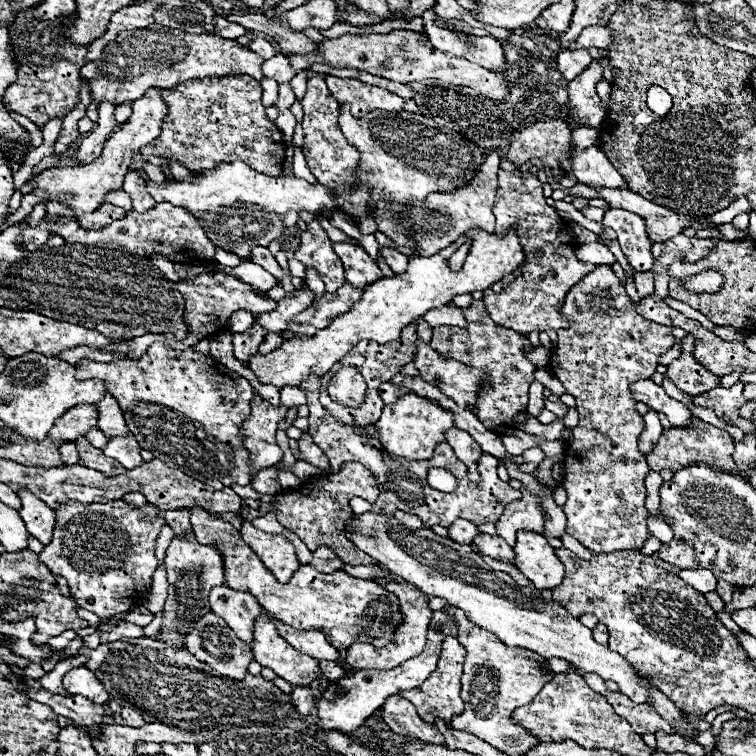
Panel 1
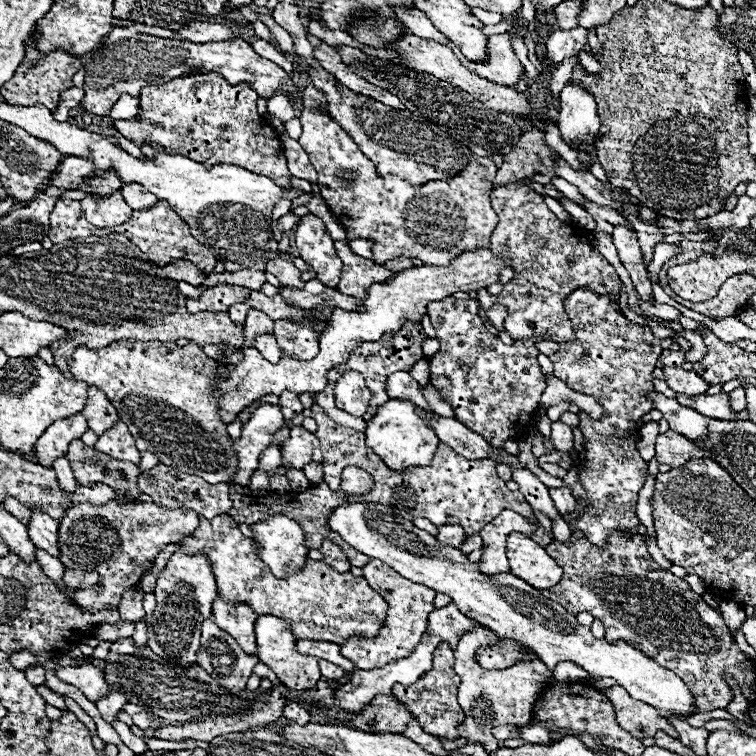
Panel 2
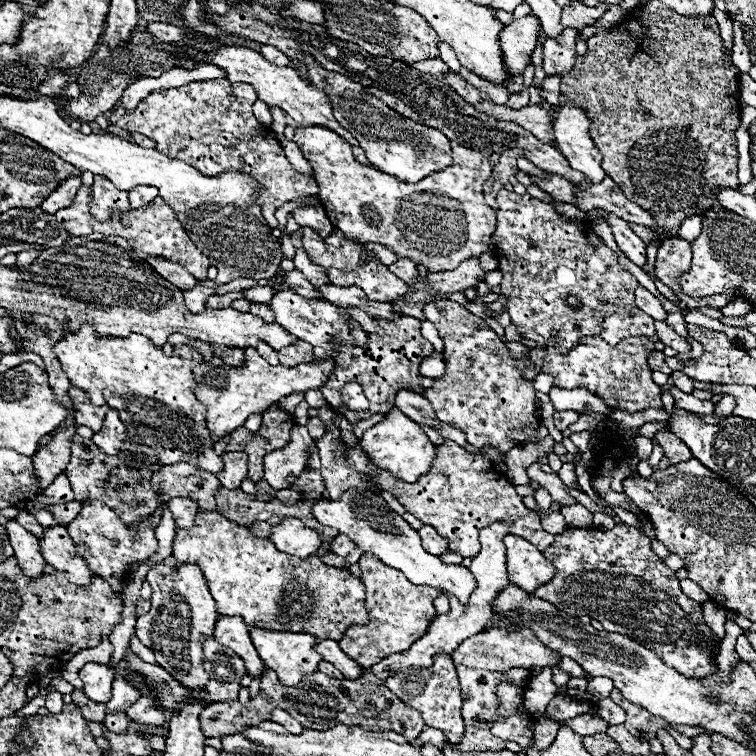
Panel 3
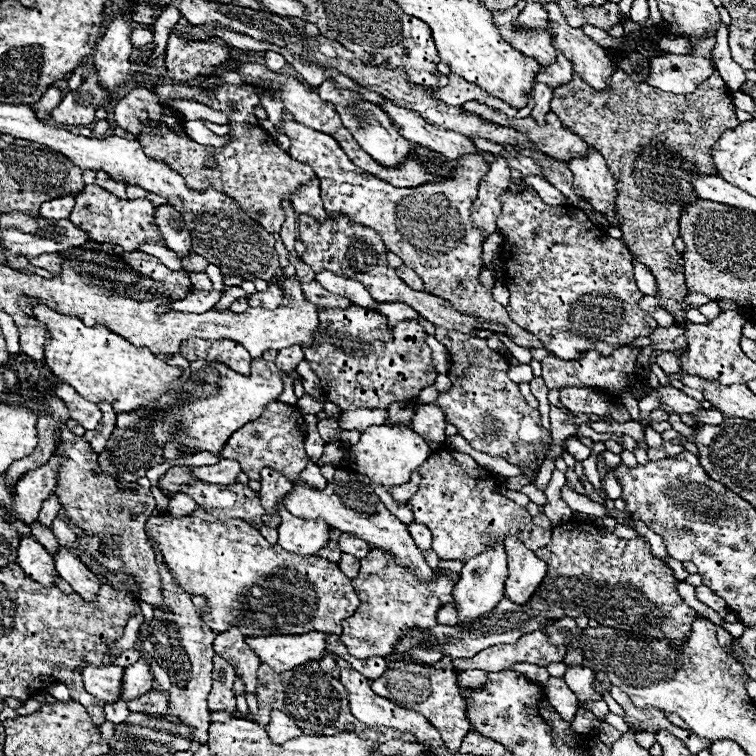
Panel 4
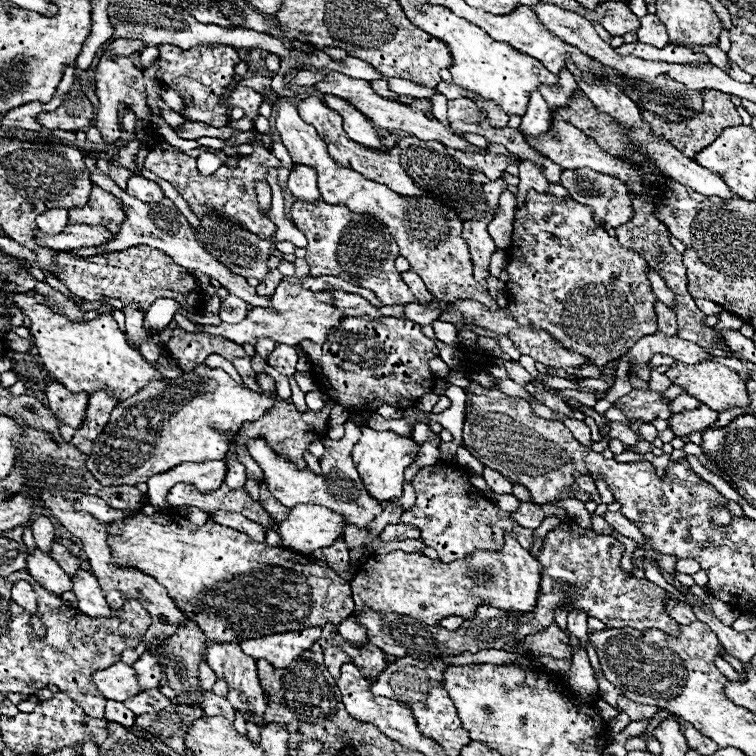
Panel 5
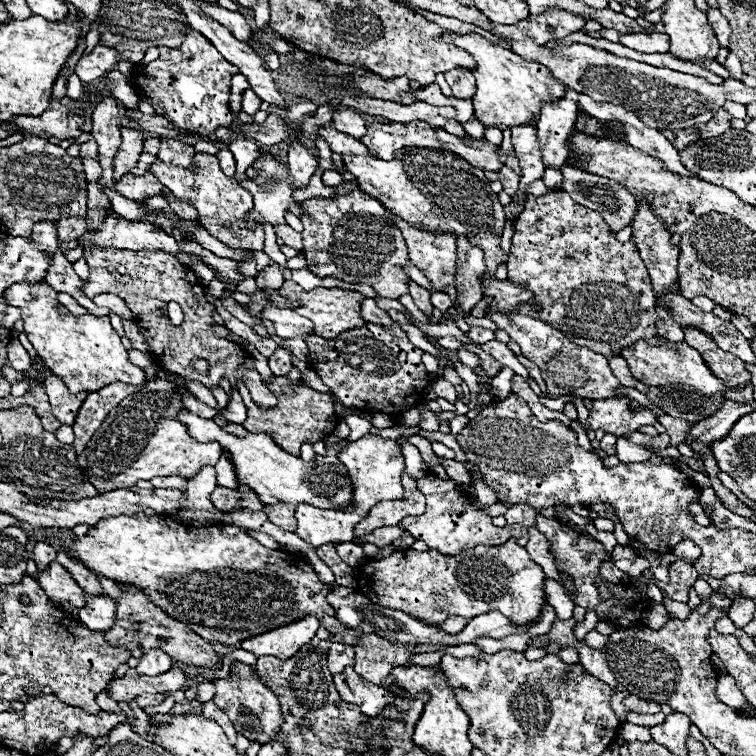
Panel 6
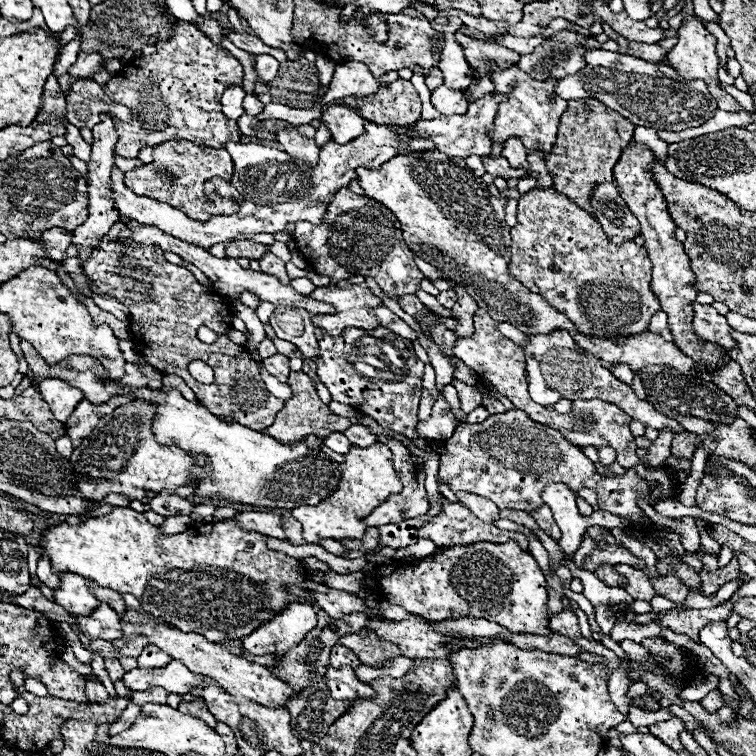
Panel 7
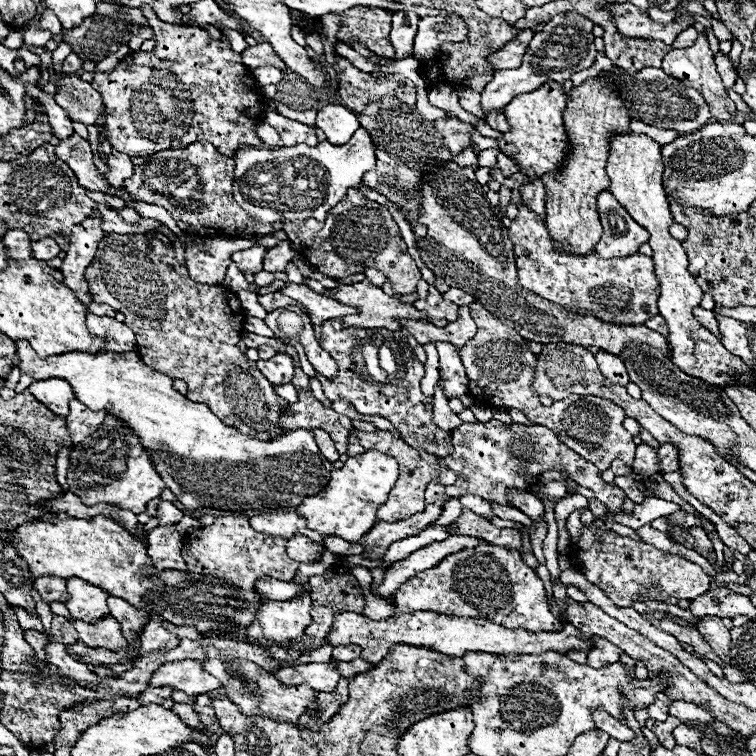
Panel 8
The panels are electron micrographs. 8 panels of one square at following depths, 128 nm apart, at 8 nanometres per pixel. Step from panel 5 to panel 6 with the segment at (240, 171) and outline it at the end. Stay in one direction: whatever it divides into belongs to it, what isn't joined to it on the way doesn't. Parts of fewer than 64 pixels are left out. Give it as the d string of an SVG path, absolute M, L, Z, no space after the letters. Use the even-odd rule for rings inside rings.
M196 152L194 154L194 170L172 166L164 162L150 164L150 174L154 174L176 198L192 204L198 212L200 224L216 236L220 242L224 242L230 248L242 248L242 250L262 250L264 248L264 228L260 224L254 224L254 228L248 228L248 212L254 208L252 194L236 180L222 174L218 166L218 158L212 154ZM228 228L232 228L234 234L228 234Z

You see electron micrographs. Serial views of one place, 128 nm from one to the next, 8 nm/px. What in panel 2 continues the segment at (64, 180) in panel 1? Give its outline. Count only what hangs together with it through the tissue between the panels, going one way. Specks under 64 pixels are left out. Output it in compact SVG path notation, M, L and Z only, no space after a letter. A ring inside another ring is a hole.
M110 168L102 176L94 174L90 178L84 178L78 190L86 190L88 196L94 196L94 198L108 198L114 192L118 192L120 188L122 188L122 180L118 178L116 170Z

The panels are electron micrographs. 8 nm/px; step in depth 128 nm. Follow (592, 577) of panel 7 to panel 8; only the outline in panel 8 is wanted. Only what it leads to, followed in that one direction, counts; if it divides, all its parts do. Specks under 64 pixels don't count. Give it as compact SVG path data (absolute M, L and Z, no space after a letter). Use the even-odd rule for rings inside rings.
M492 504L492 510L494 510L494 514L498 516L498 518L502 518L502 520L512 520L512 522L520 522L520 524L524 524L524 526L528 526L528 528L534 528L534 522L526 516L526 514L522 514L522 512L518 512L518 508L514 508L514 506L502 506L502 504Z

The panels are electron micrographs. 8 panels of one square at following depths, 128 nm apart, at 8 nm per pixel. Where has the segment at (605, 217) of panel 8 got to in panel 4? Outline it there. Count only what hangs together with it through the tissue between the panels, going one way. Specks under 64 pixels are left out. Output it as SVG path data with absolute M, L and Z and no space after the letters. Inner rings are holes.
M588 148L586 156L574 156L566 162L574 174L574 190L584 196L594 210L612 214L616 198L616 180L610 176L606 160L598 150Z

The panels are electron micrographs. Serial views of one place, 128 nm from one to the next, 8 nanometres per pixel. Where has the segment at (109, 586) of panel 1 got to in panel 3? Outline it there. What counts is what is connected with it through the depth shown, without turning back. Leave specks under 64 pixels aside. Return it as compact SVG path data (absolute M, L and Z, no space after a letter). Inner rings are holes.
M174 498L168 502L168 510L172 512L178 528L192 528L194 526L194 518L196 518L198 508L194 508L192 500ZM90 500L82 506L80 514L66 526L72 542L78 548L78 556L82 556L88 564L88 568L110 582L114 594L122 594L124 582L128 578L128 572L134 568L136 562L146 560L148 556L156 554L158 540L154 536L154 530L150 526L150 516L142 518L142 522L134 524L130 530L128 526L100 500Z

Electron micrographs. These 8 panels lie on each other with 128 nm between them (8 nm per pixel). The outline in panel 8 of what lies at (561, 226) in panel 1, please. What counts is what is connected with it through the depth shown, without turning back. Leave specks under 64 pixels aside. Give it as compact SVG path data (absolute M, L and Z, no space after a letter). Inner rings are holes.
M520 204L518 216L508 228L508 234L514 242L516 268L522 288L560 304L568 312L590 312L594 318L610 324L636 326L658 314L658 280L654 276L650 256L636 252L624 258L602 258L596 252L578 256L558 250L562 244L548 234L546 222L526 204Z

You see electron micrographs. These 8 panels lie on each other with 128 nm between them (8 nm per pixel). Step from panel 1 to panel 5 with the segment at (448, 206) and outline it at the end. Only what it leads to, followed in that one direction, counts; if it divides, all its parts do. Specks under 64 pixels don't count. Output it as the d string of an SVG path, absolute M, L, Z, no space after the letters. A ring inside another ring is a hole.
M286 98L276 100L276 130L280 132L280 138L284 146L288 148L294 164L306 164L316 168L318 172L318 188L322 192L322 200L326 204L344 204L352 212L366 214L382 222L394 240L398 242L400 256L404 256L410 262L410 270L418 272L418 276L424 280L426 288L432 292L438 300L476 300L484 304L488 310L496 312L500 306L490 296L488 290L484 290L474 280L474 268L470 260L470 250L466 240L462 238L462 218L448 206L440 204L432 196L400 196L392 192L388 186L372 182L358 174L352 168L346 168L338 164L330 154L326 142L320 138L320 134L314 130L314 126L306 124L300 116L294 104L290 104Z

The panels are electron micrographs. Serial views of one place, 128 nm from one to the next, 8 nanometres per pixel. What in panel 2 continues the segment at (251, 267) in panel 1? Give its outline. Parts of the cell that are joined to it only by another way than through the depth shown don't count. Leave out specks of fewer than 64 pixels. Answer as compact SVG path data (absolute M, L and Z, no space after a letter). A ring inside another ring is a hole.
M236 270L236 272L212 272L212 274L208 274L208 278L206 278L206 284L204 284L202 288L206 288L206 286L216 286L216 284L240 284L240 286L246 286L246 288L254 288L254 290L260 290L264 282L266 282L266 272L258 272L258 270Z

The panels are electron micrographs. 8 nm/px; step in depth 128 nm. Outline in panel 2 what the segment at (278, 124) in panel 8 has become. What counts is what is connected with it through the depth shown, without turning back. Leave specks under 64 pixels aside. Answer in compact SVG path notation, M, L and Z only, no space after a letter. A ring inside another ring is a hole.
M302 216L296 228L296 246L300 258L304 258L316 272L316 278L328 288L336 288L340 280L342 260L336 256L334 240L318 216Z

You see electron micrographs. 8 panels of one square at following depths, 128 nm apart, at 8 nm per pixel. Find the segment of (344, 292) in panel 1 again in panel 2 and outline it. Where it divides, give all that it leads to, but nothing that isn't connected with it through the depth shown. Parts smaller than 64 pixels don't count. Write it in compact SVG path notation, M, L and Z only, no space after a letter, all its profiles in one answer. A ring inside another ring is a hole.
M316 306L310 310L312 318L304 322L278 320L274 324L274 336L282 348L284 356L298 356L300 360L310 360L318 354L318 332L316 326L322 320L330 320L336 306Z

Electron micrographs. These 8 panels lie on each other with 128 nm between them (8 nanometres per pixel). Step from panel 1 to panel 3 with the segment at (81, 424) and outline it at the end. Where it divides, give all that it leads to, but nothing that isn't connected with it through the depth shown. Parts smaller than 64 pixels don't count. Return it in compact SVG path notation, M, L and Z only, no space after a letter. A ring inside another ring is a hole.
M76 424L58 430L48 444L38 448L34 460L36 476L40 480L40 488L48 488L54 482L54 476L66 470L70 460L70 440L76 434Z

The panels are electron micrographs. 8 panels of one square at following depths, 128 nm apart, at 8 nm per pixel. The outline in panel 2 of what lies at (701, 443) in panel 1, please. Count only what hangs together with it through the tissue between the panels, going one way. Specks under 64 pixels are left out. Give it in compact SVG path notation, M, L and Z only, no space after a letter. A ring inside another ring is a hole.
M664 432L656 440L656 460L660 464L668 464L672 468L680 468L692 458L716 458L714 450L700 448L694 440L688 440L686 436L678 432Z

